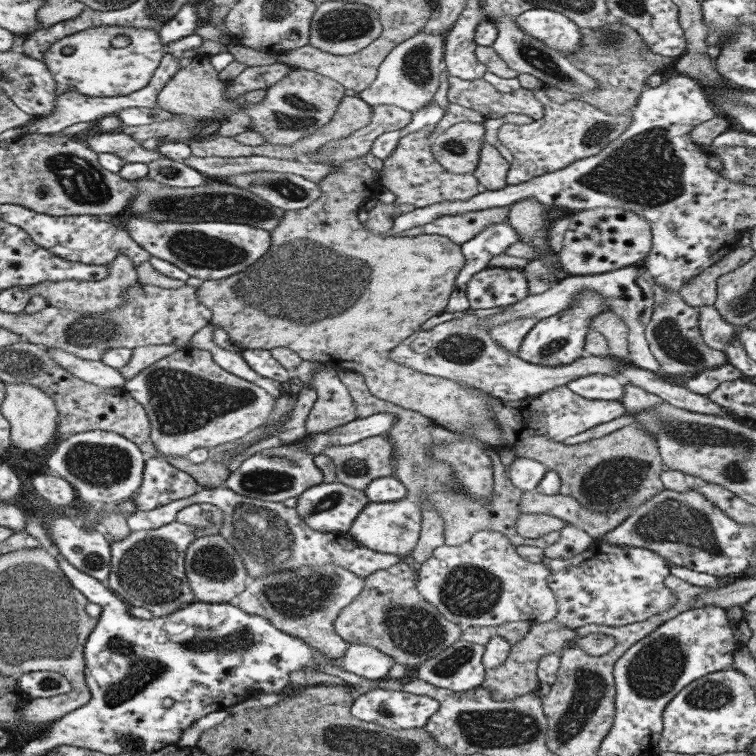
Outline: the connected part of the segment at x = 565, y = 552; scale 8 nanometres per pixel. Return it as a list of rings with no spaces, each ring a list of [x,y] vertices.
[[[566,525],[559,531],[560,539],[543,550],[546,557],[556,557],[556,560],[568,558],[584,552],[594,543],[594,539],[586,531],[572,525]]]

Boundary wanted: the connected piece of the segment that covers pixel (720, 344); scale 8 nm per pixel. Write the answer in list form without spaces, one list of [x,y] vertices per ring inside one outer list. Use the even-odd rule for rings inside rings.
[[[703,305],[696,309],[699,314],[699,331],[704,342],[716,351],[724,352],[727,342],[732,338],[732,335],[739,332],[739,329],[726,322],[714,305]]]

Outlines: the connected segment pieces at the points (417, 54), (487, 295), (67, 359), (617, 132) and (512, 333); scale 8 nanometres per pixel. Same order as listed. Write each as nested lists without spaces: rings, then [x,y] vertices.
[[[423,31],[416,33],[390,51],[379,66],[376,80],[369,88],[356,95],[370,107],[392,104],[412,114],[428,107],[440,86],[440,73],[444,65],[444,43],[444,35]]]
[[[486,267],[472,275],[466,294],[472,309],[498,308],[526,298],[529,282],[521,269]]]
[[[51,348],[48,351],[54,359],[54,363],[84,382],[104,388],[125,386],[127,378],[124,378],[118,370],[103,364],[101,361],[82,360],[82,358],[57,348]]]
[[[538,89],[535,96],[545,108],[543,118],[526,125],[504,124],[498,131],[499,142],[510,150],[514,158],[507,172],[508,185],[528,182],[535,176],[566,168],[576,160],[600,154],[615,138],[626,132],[633,121],[629,114],[624,117],[610,115],[580,100],[564,104],[553,102],[545,95],[544,89]]]
[[[517,318],[492,327],[489,335],[510,354],[518,356],[521,342],[540,318]]]

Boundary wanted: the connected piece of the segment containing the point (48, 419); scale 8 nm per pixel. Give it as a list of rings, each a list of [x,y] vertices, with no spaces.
[[[5,383],[5,395],[1,404],[4,418],[11,426],[11,441],[19,448],[38,451],[54,442],[58,435],[58,411],[51,396],[26,383]]]

